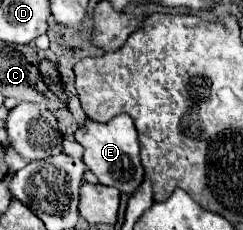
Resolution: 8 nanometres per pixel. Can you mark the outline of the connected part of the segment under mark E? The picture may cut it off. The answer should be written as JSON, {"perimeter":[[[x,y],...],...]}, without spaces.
{"perimeter":[[[116,116],[110,122],[94,122],[86,120],[84,126],[78,128],[76,140],[84,146],[84,164],[98,176],[104,186],[114,186],[120,192],[132,194],[144,180],[144,168],[140,164],[140,142],[134,128],[132,118]]]}

